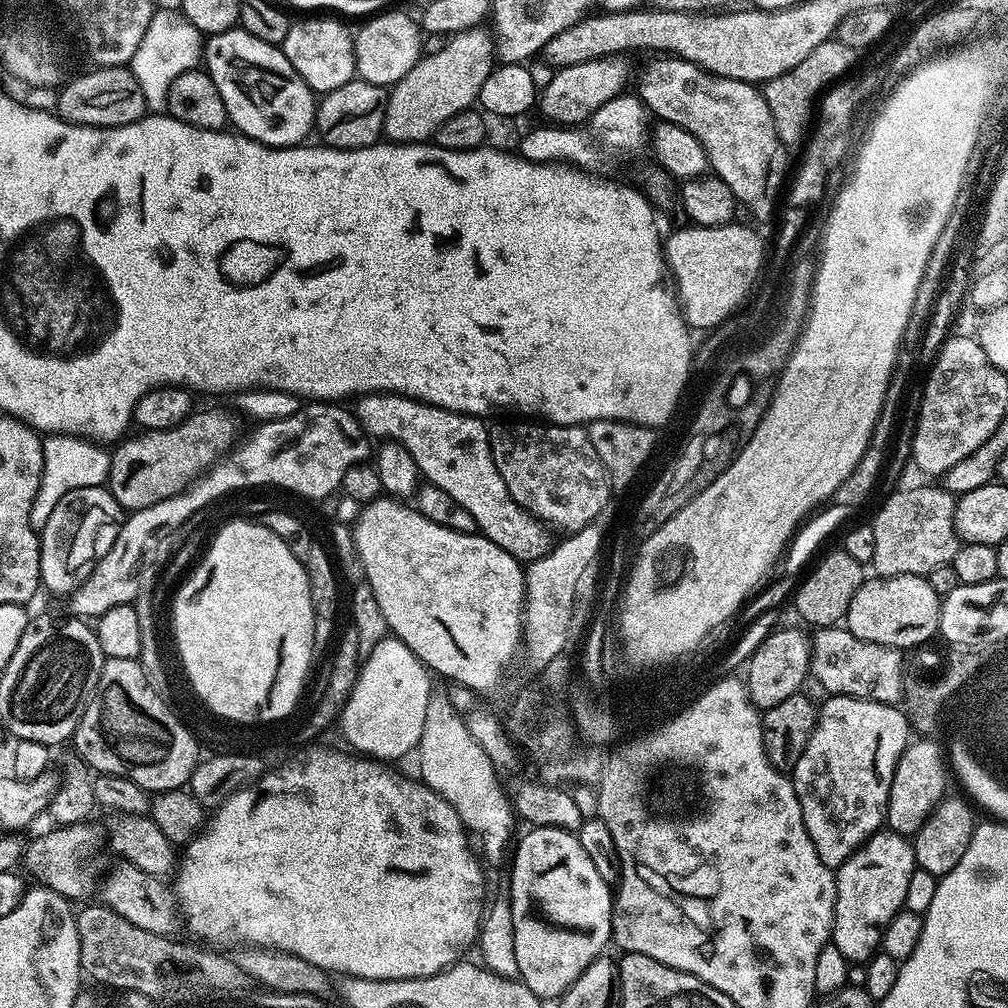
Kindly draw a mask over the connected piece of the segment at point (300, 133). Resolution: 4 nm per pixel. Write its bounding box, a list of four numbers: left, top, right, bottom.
[202,26,318,148]

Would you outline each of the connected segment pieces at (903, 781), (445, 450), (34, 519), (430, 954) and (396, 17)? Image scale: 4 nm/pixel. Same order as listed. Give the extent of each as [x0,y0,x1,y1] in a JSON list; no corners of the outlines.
[[886,739,950,837],[354,392,554,562],[30,434,109,529],[174,748,486,980],[352,10,422,86]]

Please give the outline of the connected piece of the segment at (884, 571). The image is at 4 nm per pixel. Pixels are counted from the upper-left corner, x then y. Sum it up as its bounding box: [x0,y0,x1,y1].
[870,490,962,577]

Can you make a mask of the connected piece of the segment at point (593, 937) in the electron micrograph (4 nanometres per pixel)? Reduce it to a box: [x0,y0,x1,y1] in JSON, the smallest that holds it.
[510,827,613,1001]

